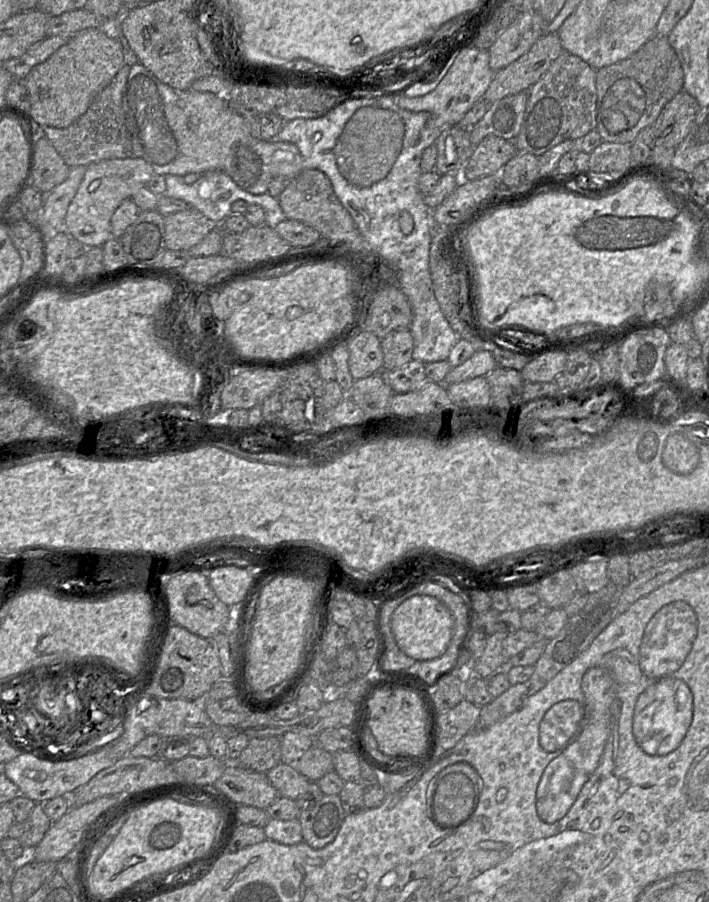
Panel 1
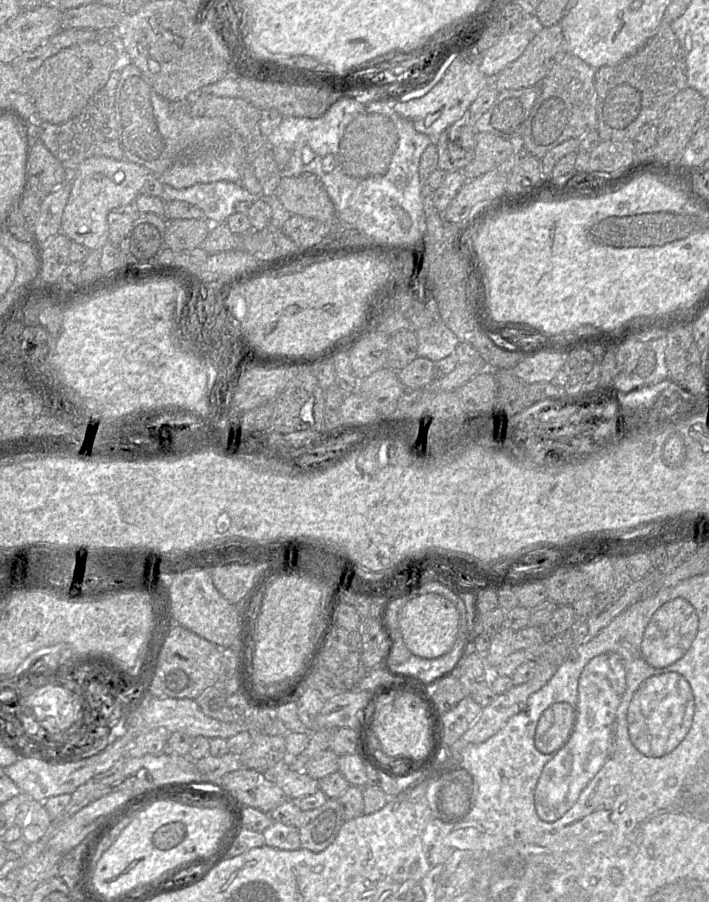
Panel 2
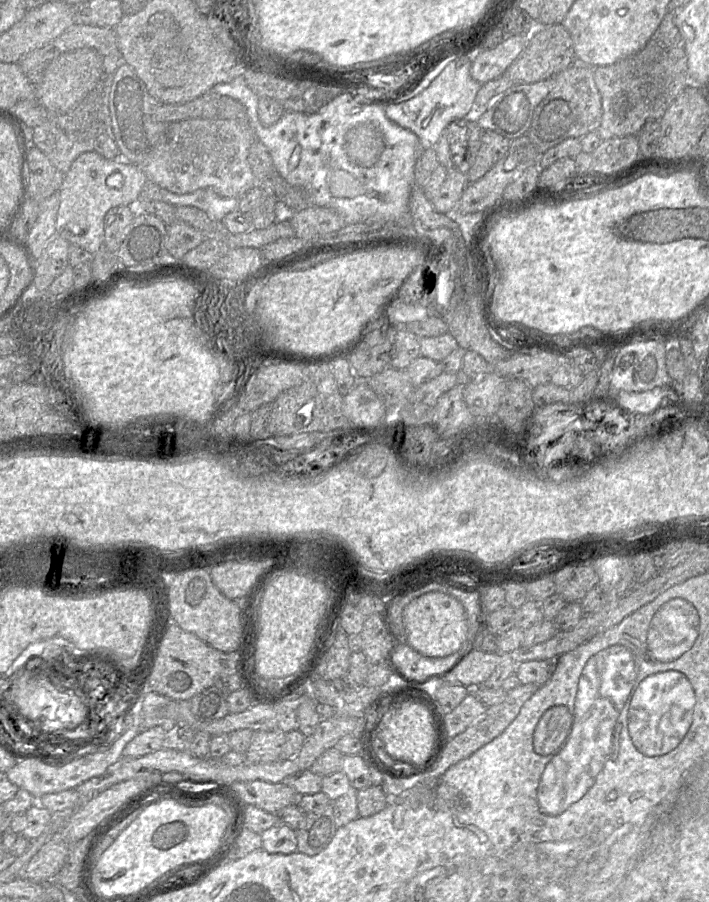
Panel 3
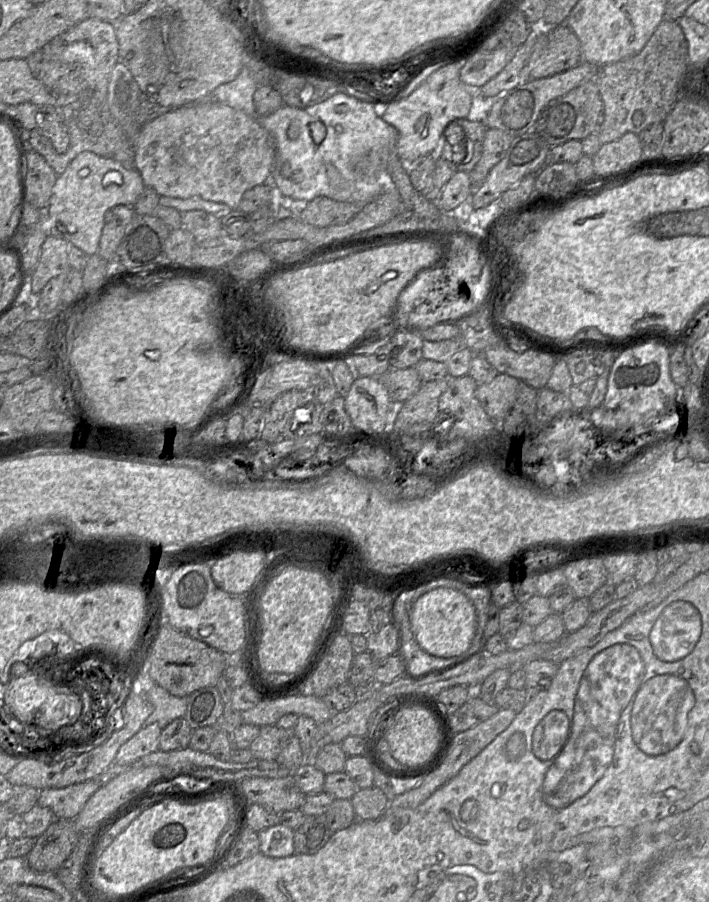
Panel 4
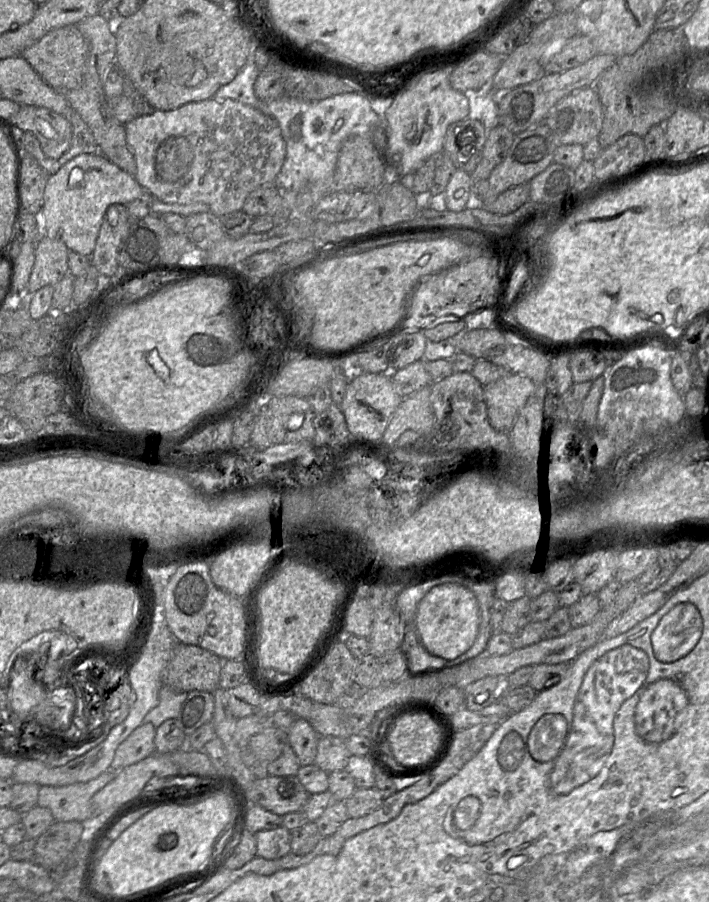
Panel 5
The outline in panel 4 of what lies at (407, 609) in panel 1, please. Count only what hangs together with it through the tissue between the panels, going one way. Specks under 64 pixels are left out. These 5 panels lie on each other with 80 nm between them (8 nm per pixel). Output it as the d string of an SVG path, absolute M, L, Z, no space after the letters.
M438 587L420 596L411 608L411 631L419 646L435 657L463 655L476 631L476 611L470 599L460 591Z

